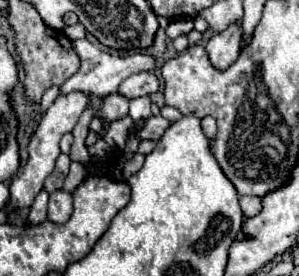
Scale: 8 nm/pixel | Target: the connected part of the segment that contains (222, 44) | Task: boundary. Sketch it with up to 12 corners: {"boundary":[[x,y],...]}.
{"boundary":[[237,23],[215,33],[207,55],[217,69],[229,67],[241,51]]}

